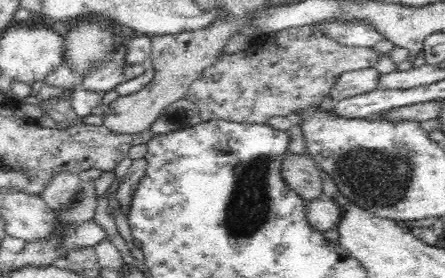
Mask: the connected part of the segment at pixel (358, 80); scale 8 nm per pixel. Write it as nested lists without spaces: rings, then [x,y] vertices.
[[[376,68],[345,71],[336,79],[329,95],[334,102],[339,102],[342,99],[378,90],[376,83],[378,83],[380,75],[381,73]]]

